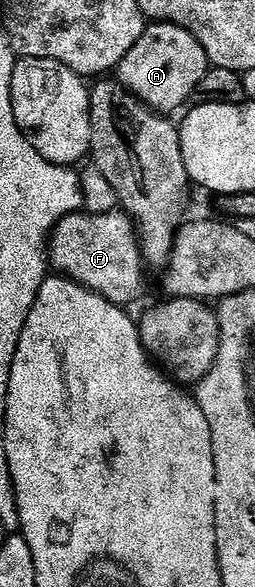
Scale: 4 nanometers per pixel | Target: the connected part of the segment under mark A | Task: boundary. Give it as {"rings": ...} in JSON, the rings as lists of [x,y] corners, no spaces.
{"rings":[[[155,22],[147,25],[132,52],[124,56],[118,65],[116,78],[125,90],[135,94],[145,106],[163,116],[170,116],[173,110],[181,111],[187,105],[185,102],[195,97],[200,80],[204,80],[211,68],[208,56],[196,36],[176,24]]]}

